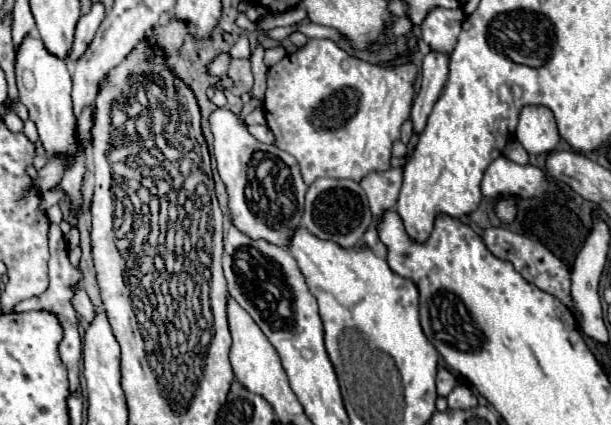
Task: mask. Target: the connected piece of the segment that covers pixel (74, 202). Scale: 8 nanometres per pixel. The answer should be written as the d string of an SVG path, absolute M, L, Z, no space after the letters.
M27 36L19 48L17 64L17 88L19 98L29 110L29 118L35 122L39 130L39 140L43 142L43 148L47 154L53 156L73 156L69 160L69 168L65 168L65 176L61 178L61 184L57 184L53 190L61 190L67 196L67 202L75 216L83 214L83 176L85 176L85 154L81 152L81 144L77 144L77 116L73 114L73 102L71 102L71 76L67 72L67 66L61 58L49 54L39 38Z

